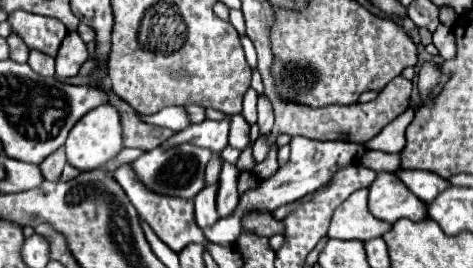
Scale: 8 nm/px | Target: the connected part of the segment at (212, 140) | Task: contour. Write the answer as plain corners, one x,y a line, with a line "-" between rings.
228,118
220,121
206,119
199,124
192,124
186,130
176,132
162,146
170,148
170,146
176,146
182,142
190,142
194,146
208,148
210,152
220,154
228,146

